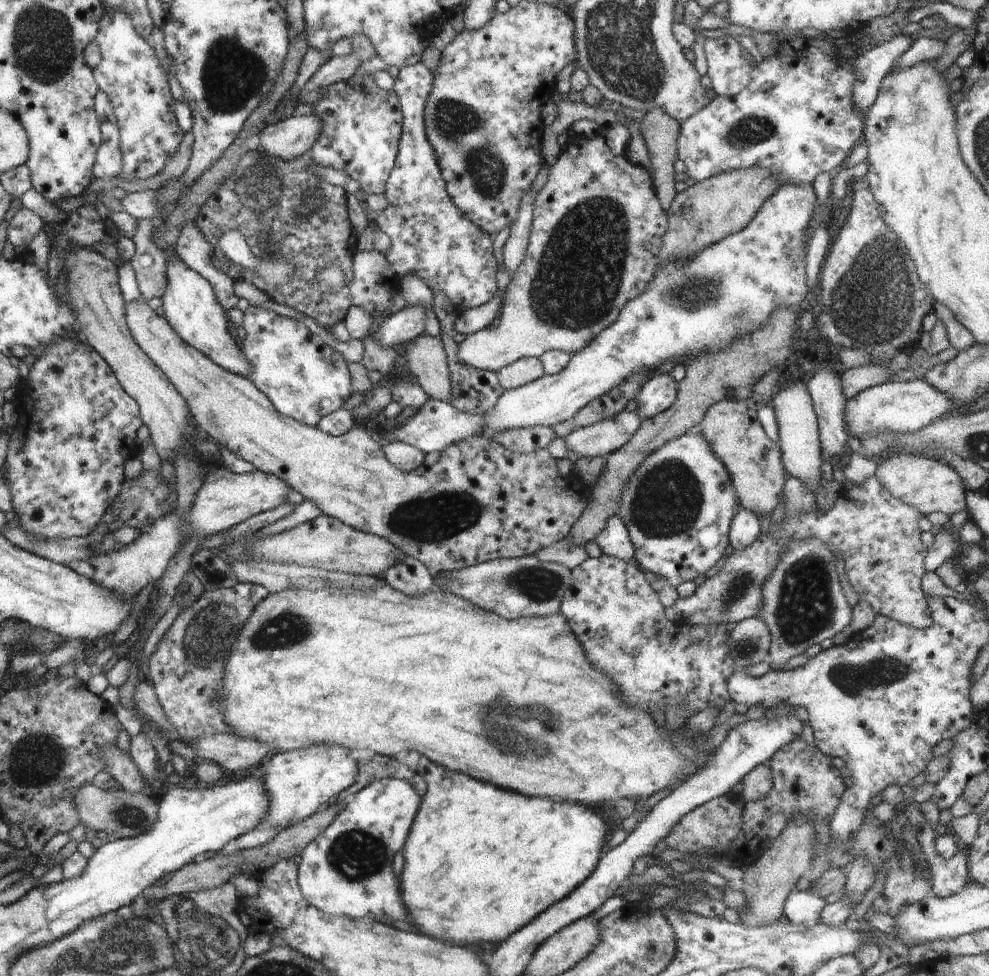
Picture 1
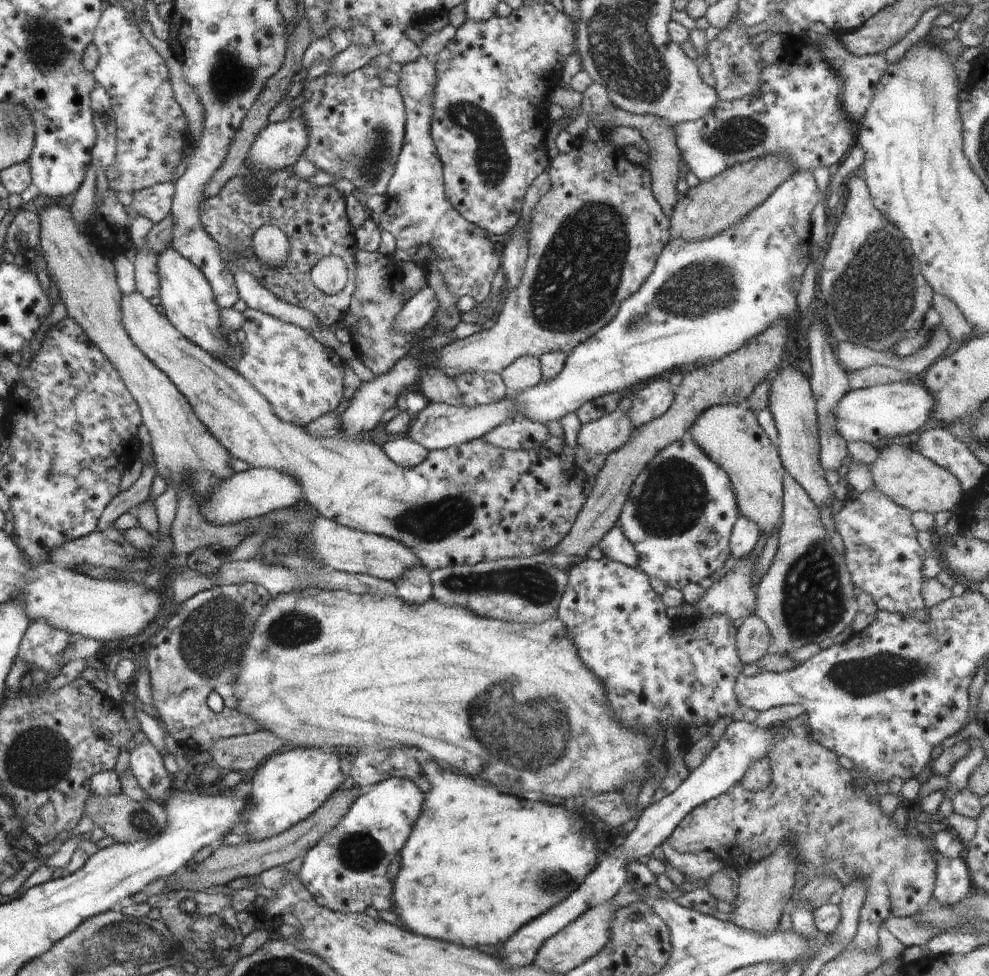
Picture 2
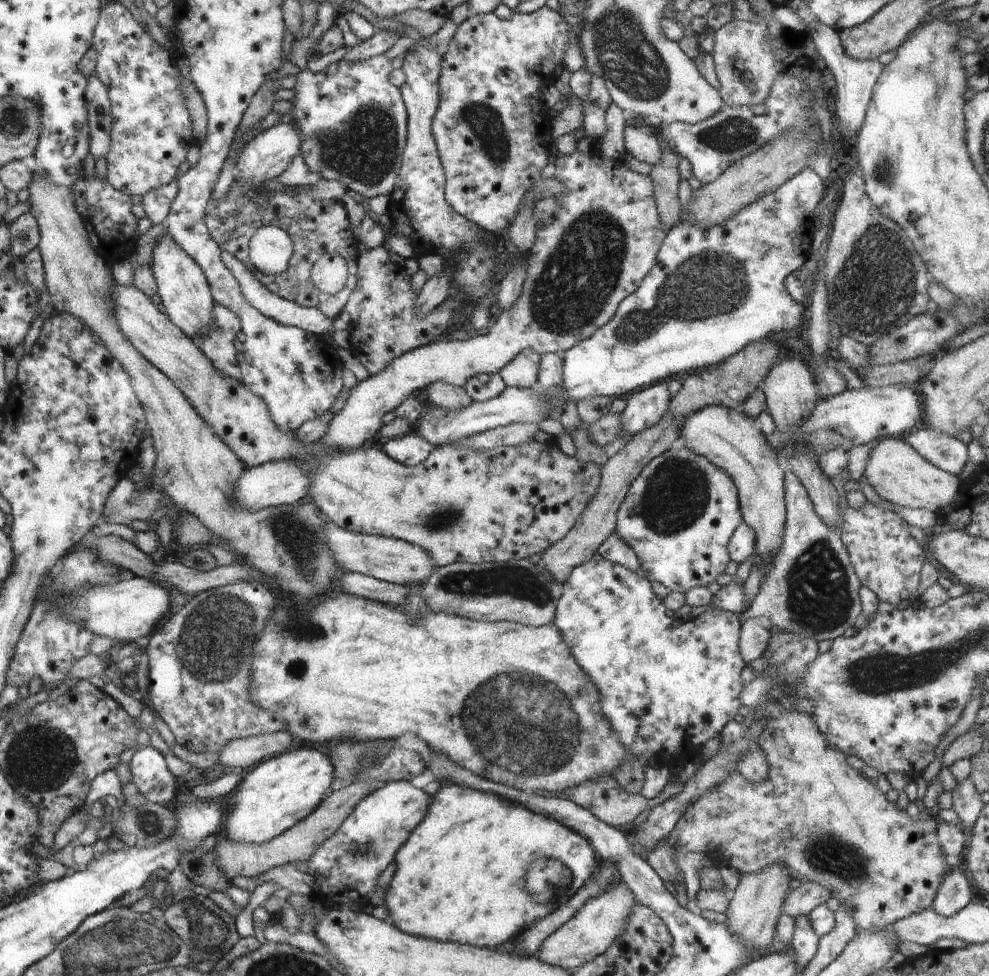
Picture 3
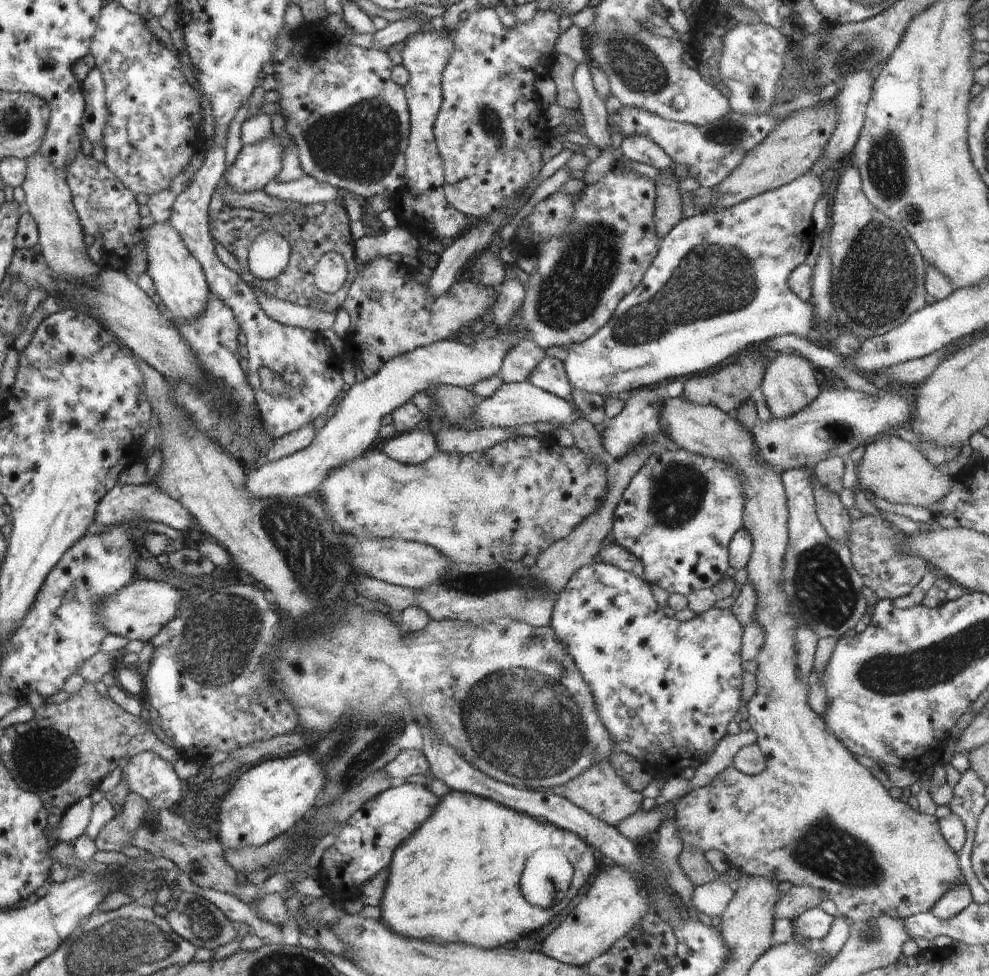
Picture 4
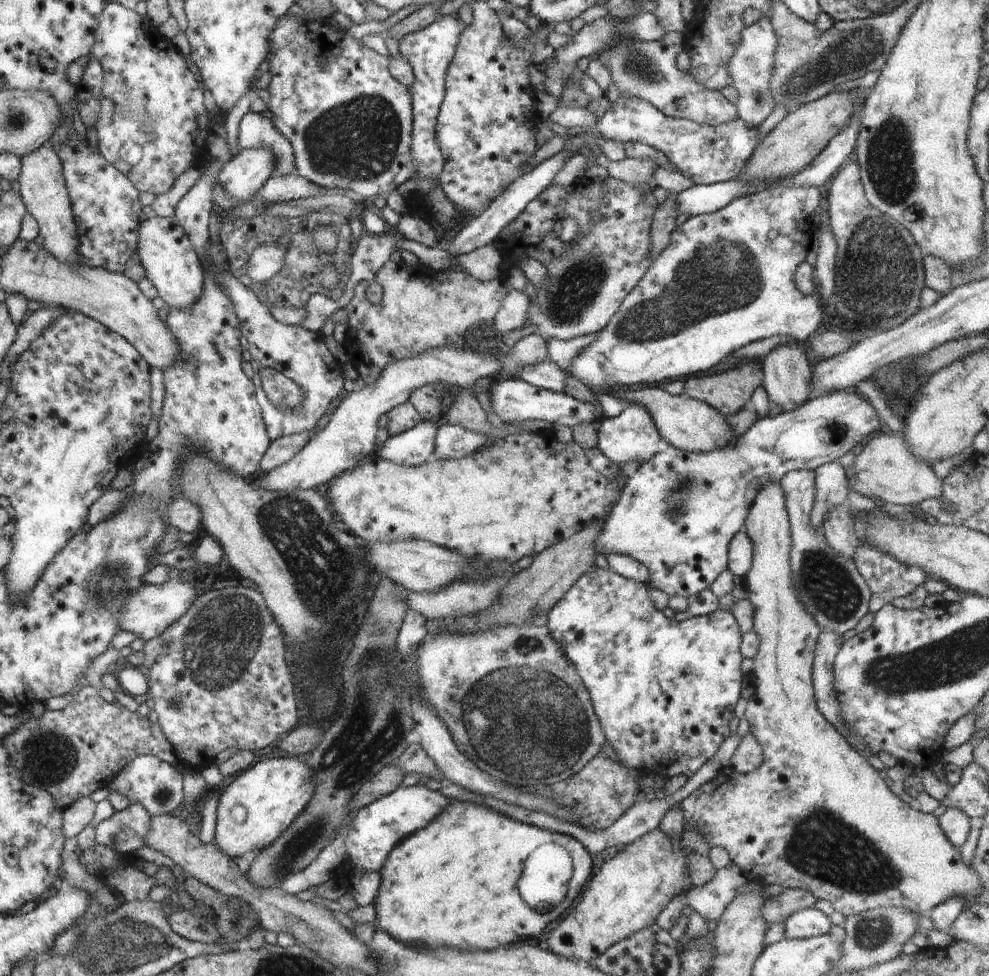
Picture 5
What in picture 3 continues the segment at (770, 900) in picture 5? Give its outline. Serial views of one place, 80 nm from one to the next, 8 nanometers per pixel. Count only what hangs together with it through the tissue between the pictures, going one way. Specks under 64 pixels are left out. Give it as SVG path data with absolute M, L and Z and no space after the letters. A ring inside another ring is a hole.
M813 882L801 883L789 892L782 903L781 912L793 919L807 914L817 906L824 905L831 898L831 892L822 885Z

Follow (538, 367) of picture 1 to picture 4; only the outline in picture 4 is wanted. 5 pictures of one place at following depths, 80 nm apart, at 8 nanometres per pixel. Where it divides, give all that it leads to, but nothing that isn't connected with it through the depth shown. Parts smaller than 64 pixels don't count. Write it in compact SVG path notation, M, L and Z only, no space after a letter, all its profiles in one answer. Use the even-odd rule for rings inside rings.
M522 339L507 352L498 375L504 383L527 381L532 370L546 355L546 351L532 339Z

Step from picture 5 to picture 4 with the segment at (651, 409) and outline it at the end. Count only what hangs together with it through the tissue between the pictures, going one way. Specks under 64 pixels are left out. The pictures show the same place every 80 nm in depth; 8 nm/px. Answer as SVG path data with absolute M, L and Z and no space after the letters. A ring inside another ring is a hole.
M668 397L664 399L659 413L660 422L663 423L665 434L676 442L680 448L697 455L720 459L722 462L730 464L730 467L736 469L743 478L743 482L741 483L744 487L745 496L743 527L750 533L753 540L753 551L745 569L747 570L748 581L754 585L757 594L754 620L763 628L765 634L761 651L757 656L759 668L755 674L757 678L757 690L755 695L748 702L744 703L743 709L746 711L745 717L748 720L748 724L750 724L750 728L757 736L756 743L760 747L760 750L764 752L766 759L764 770L757 775L747 775L730 766L718 774L718 776L715 776L715 779L711 783L700 788L690 789L681 799L678 799L674 808L674 817L679 835L683 840L683 846L696 847L697 850L704 852L712 848L724 852L729 866L738 866L738 870L742 876L768 877L778 882L778 884L780 882L792 882L796 886L808 885L809 887L814 887L821 892L823 899L832 900L836 904L838 914L845 917L848 921L862 922L883 914L905 919L916 913L930 911L936 904L936 901L940 900L946 891L961 883L965 884L964 875L959 867L959 855L954 853L948 846L948 843L944 841L939 829L939 820L934 815L921 813L918 809L911 808L908 803L892 798L889 790L870 773L869 768L864 767L864 765L858 762L856 755L850 752L836 738L836 735L833 735L832 731L829 731L825 720L819 714L816 714L808 704L810 684L814 674L813 664L819 636L808 625L797 623L795 616L789 611L789 600L782 588L784 557L789 547L789 532L787 527L789 512L787 509L787 496L780 473L776 473L775 469L770 469L765 464L765 461L759 458L759 452L751 438L750 431L746 431L739 424L735 413L725 413L714 405L693 403L680 397Z

